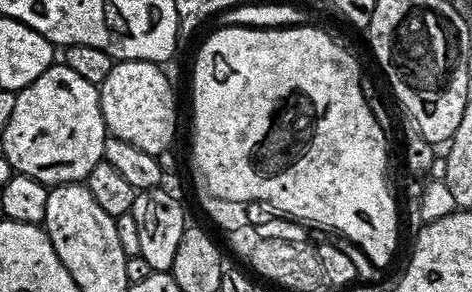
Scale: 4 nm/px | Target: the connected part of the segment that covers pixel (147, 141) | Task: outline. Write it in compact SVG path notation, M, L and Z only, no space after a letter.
M115 61L108 79L98 86L107 134L155 155L167 152L178 133L178 101L162 69L152 61Z

